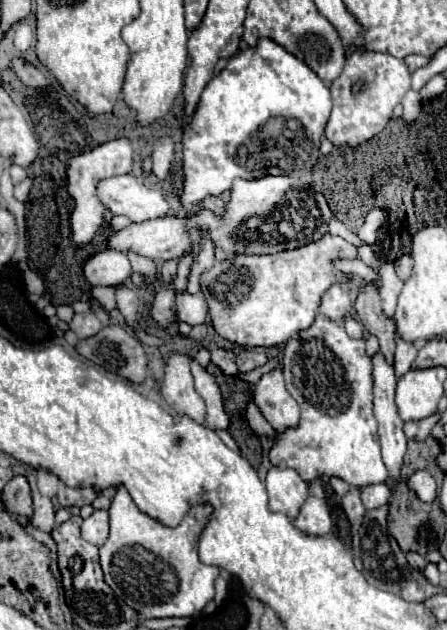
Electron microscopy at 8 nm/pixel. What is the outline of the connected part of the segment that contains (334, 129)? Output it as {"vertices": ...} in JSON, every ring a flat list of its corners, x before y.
{"vertices":[[355,52,347,58,347,64,337,80,331,82,333,112,325,126,325,138,333,146,357,148,359,144,375,138,387,126,393,116,393,108,403,100,411,88,411,74,403,60,381,52]]}

